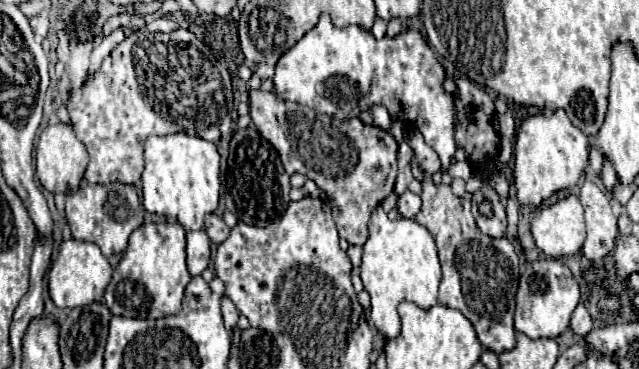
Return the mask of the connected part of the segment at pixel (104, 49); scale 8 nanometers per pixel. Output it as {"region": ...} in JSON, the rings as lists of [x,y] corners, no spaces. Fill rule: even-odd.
{"region":[[[119,28],[103,38],[102,42],[92,50],[90,66],[88,66],[88,78],[92,78],[92,74],[96,74],[96,70],[100,68],[100,62],[130,34],[129,29]]]}

